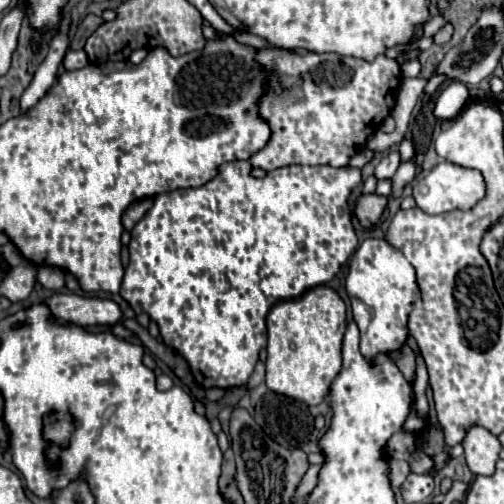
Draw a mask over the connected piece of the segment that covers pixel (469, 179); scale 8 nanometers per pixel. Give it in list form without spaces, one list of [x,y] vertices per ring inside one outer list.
[[[453,162],[437,164],[429,174],[417,180],[413,186],[413,196],[417,206],[427,214],[443,214],[451,210],[471,210],[479,200],[485,198],[485,180],[479,170],[463,168]]]

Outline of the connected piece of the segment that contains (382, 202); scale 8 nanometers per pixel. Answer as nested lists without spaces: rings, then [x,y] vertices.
[[[361,194],[355,200],[355,214],[361,220],[361,224],[365,228],[371,228],[379,222],[383,210],[387,206],[387,196],[379,196],[379,194]]]

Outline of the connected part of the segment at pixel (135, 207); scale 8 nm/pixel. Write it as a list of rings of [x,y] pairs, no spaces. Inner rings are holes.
[[[143,198],[143,200],[133,202],[133,204],[123,212],[123,226],[125,226],[125,230],[131,230],[131,228],[149,212],[151,206],[153,206],[153,198]]]

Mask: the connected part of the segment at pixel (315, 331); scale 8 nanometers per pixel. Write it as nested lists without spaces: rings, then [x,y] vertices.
[[[323,284],[309,288],[299,298],[277,302],[267,314],[267,334],[269,334],[267,362],[265,362],[267,388],[277,394],[285,394],[295,400],[301,400],[305,404],[319,404],[329,394],[329,384],[341,370],[341,340],[347,328],[345,314],[347,314],[347,308],[339,292]]]

